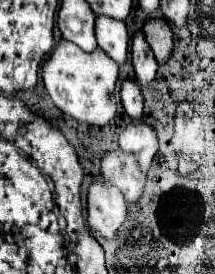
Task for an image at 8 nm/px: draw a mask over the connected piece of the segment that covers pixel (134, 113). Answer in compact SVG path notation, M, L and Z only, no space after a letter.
M125 80L121 86L121 104L125 108L125 114L131 118L131 122L143 120L143 94L139 86L135 86L133 80Z

